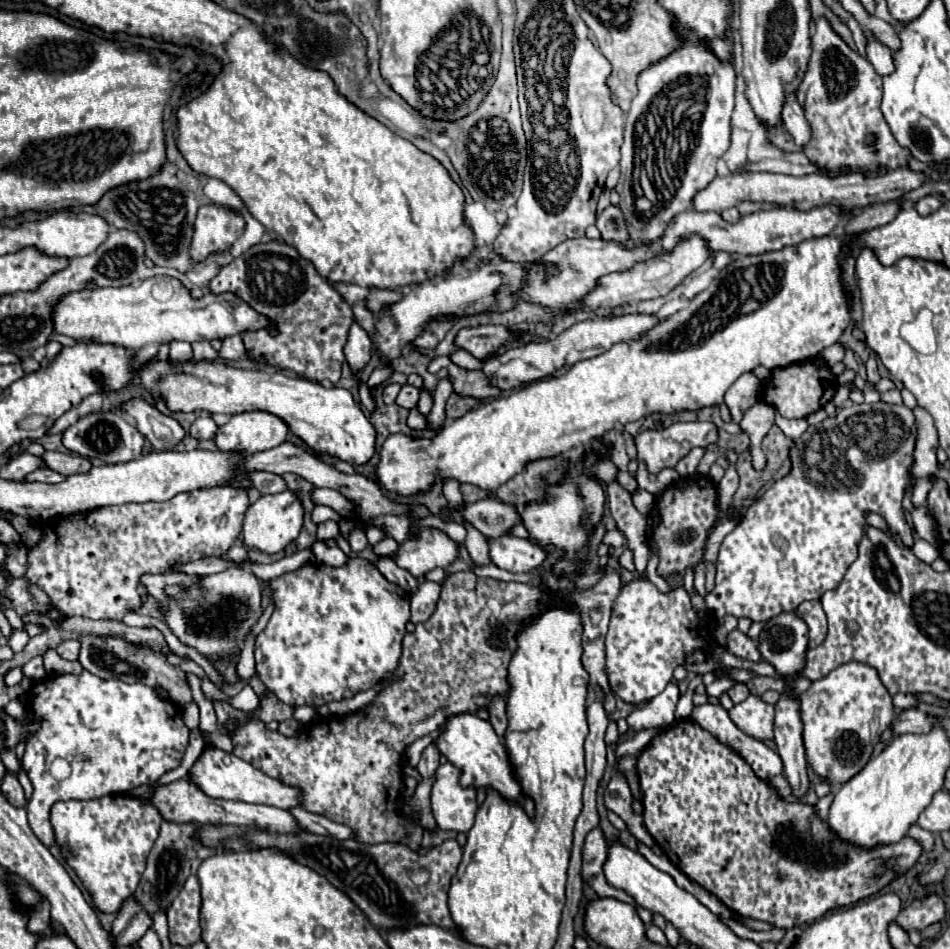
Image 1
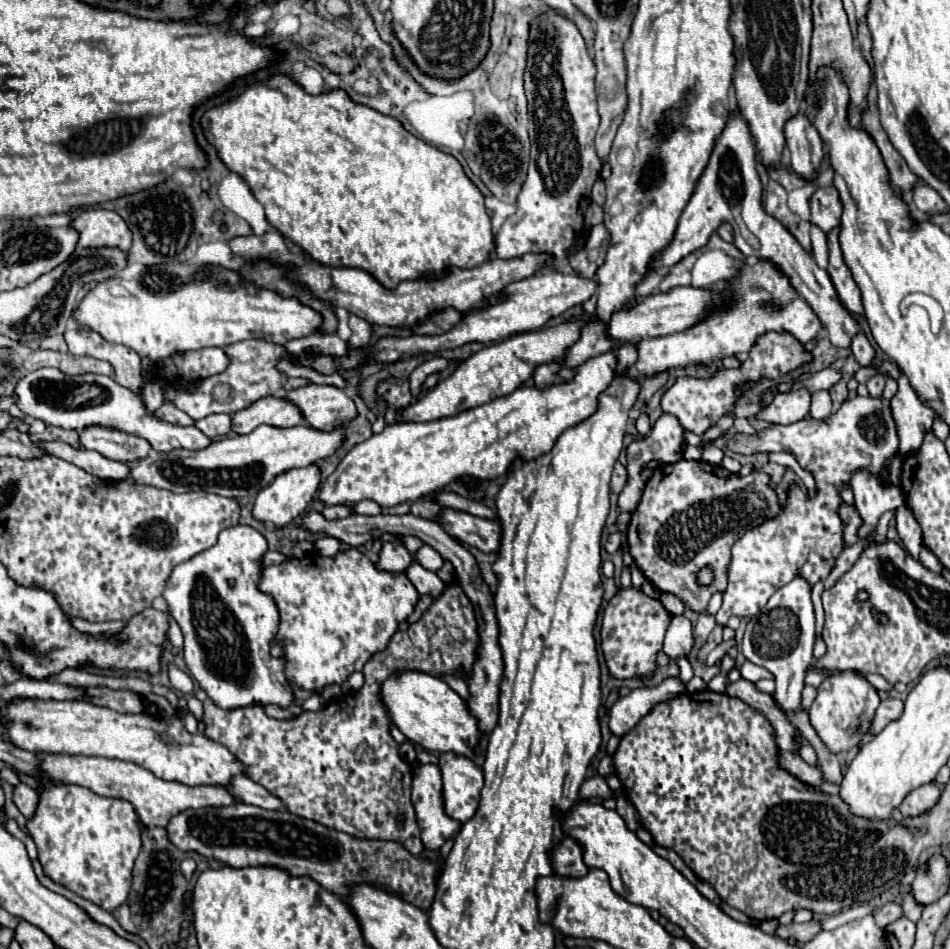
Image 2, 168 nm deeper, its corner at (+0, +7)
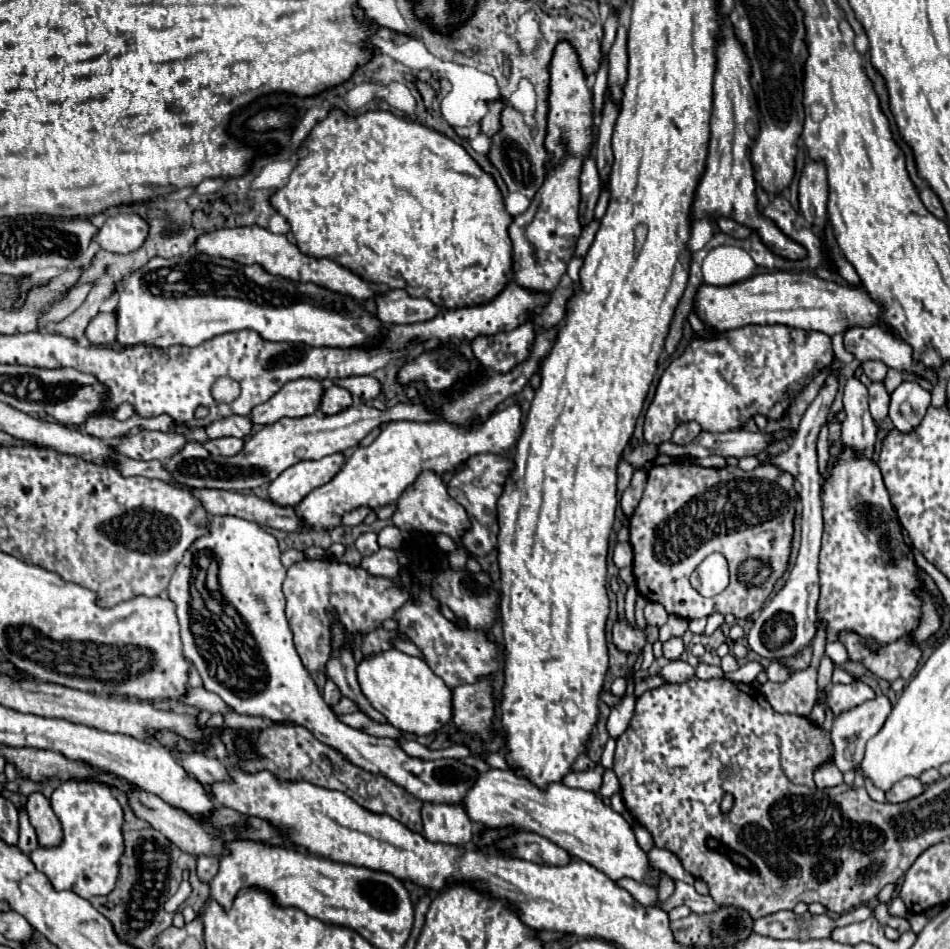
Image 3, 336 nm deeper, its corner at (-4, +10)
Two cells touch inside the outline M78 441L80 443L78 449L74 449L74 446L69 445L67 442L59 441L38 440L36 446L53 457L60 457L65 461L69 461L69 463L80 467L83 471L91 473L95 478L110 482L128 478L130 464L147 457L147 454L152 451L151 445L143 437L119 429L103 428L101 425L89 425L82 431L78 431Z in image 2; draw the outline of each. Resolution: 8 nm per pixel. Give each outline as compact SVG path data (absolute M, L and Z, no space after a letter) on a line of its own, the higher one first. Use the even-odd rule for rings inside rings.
M89 425L78 431L80 448L100 453L106 459L133 464L152 451L149 442L119 429Z
M37 441L36 446L53 457L60 457L69 463L91 473L95 478L110 482L128 478L130 464L106 459L100 453L87 449L74 449L67 442Z

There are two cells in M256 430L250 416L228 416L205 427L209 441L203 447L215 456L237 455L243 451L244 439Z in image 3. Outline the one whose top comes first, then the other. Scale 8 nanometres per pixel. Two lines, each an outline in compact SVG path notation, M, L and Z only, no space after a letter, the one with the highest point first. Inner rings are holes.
M228 416L217 420L205 427L207 437L210 439L234 437L246 439L256 430L250 416Z
M234 437L210 439L203 443L203 447L215 456L231 457L243 451L244 439Z

